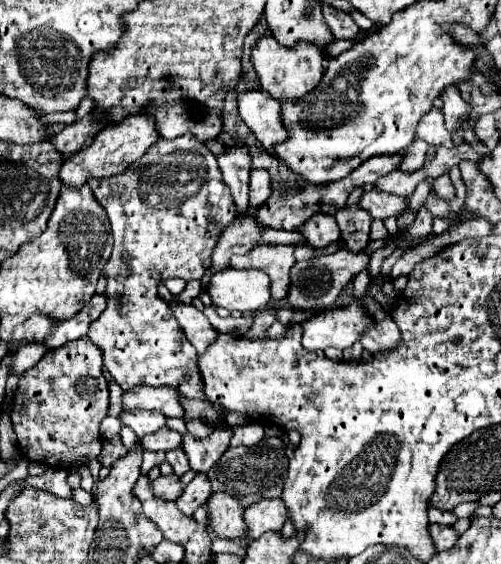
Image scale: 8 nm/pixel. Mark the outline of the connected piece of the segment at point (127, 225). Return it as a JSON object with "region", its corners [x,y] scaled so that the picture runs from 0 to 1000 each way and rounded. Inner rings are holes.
{"region":[[[317,255],[305,262],[309,262],[309,284],[293,287],[293,277],[289,277],[289,298],[253,301],[222,316],[178,319],[178,330],[190,351],[214,372],[214,383],[222,390],[230,436],[206,479],[206,489],[214,496],[218,535],[206,557],[182,574],[174,596],[182,599],[186,610],[194,610],[206,621],[210,652],[246,691],[257,691],[277,681],[345,684],[369,706],[413,709],[409,695],[401,691],[401,660],[393,649],[393,624],[369,599],[353,564],[345,564],[345,550],[337,550],[333,532],[317,525],[313,507],[329,500],[333,493],[365,493],[365,496],[401,493],[421,468],[421,447],[433,433],[441,408],[473,383],[473,369],[465,358],[465,348],[457,344],[457,330],[449,330],[441,316],[441,301],[433,294],[429,273],[417,270],[405,255],[393,255],[393,270],[385,270],[385,262],[377,266],[349,262],[325,273],[317,266]]]}

